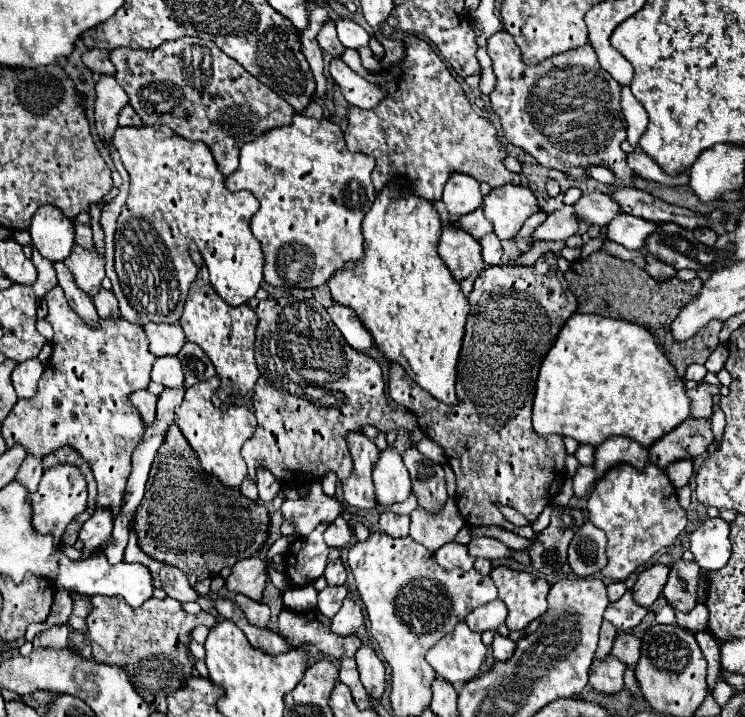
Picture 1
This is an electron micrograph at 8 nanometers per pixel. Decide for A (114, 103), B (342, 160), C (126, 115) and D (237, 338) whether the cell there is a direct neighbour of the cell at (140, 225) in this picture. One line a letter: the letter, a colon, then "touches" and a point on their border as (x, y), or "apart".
A: touches (114, 131)
B: touches (251, 220)
C: touches (130, 125)
D: touches (208, 278)

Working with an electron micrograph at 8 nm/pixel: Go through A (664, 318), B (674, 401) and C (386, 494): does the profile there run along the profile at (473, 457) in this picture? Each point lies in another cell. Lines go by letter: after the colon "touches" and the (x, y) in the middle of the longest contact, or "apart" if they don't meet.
A: touches (570, 290)
B: touches (537, 380)
C: apart

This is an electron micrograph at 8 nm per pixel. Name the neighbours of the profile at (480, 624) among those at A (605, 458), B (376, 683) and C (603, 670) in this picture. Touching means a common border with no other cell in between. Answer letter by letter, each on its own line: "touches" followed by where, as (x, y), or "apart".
A: apart
B: apart
C: apart

